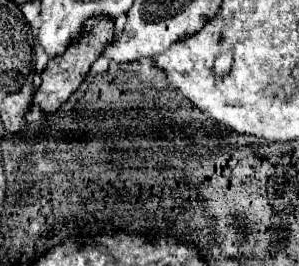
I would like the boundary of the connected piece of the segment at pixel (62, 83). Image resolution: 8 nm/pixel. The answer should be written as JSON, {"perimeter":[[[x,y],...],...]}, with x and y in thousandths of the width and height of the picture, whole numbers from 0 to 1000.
{"perimeter":[[[318,60],[318,75],[291,75],[291,135],[271,135],[264,150],[251,150],[251,165],[237,165],[237,180],[224,180],[224,195],[211,195],[211,211],[184,211],[184,226],[157,233],[151,263],[137,271],[137,301],[144,301],[137,331],[117,346],[110,383],[130,391],[130,406],[151,429],[171,429],[191,406],[204,406],[204,391],[224,383],[224,368],[264,331],[264,316],[291,286],[304,241],[378,158],[378,128],[385,128],[378,75],[344,75],[344,60]]]}

